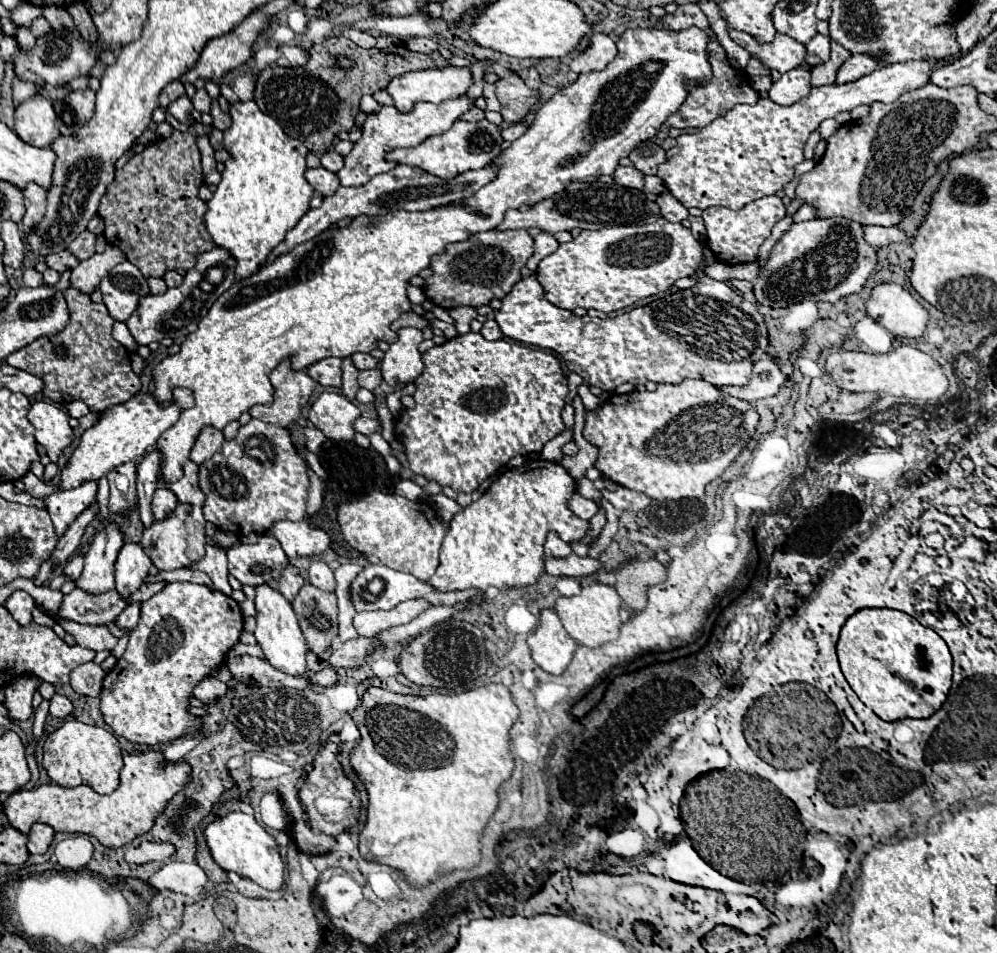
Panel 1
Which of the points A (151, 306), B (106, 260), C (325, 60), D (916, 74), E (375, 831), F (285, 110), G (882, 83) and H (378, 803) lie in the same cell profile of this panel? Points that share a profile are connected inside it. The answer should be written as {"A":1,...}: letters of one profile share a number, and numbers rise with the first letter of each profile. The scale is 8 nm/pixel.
{"A":1,"B":2,"C":3,"D":4,"E":5,"F":3,"G":4,"H":5}

